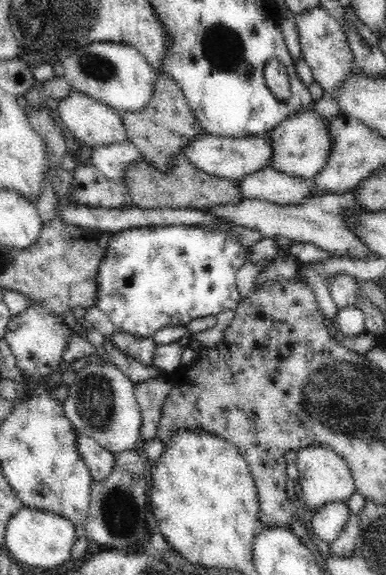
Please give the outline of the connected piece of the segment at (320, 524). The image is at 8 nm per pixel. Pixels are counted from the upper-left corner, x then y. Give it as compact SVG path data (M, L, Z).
M329 502L309 516L311 529L315 534L315 541L324 541L331 544L343 531L350 517L347 502Z

